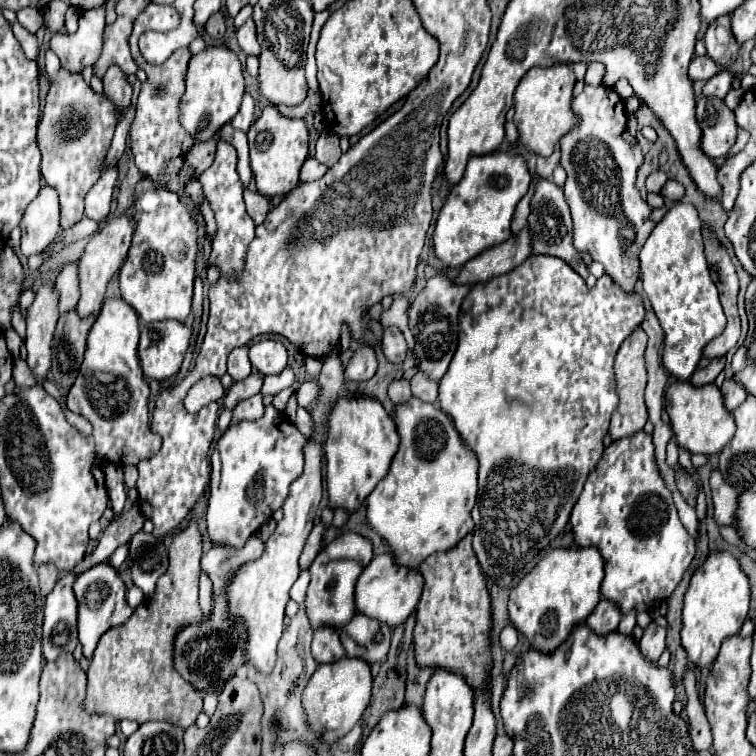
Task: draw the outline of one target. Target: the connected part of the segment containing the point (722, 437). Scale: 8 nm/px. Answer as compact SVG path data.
M680 380L674 382L674 384L668 388L668 392L666 392L666 412L668 412L668 416L670 416L670 424L672 424L674 438L676 438L678 446L686 448L690 454L696 454L696 452L698 452L698 454L706 454L706 456L716 454L716 452L720 452L720 450L730 442L730 438L732 438L734 432L736 432L734 418L732 418L730 410L726 410L724 400L722 400L722 394L720 394L720 390L716 388L716 384L706 384L706 386L696 388L696 386L692 386L690 382L680 382Z

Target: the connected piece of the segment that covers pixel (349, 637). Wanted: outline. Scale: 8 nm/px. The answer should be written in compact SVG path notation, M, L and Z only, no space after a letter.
M356 614L340 630L342 646L350 658L362 658L366 662L384 662L390 648L392 628L376 618Z

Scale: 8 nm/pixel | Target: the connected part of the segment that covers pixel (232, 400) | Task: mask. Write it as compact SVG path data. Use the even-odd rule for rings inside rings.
M258 372L250 374L250 376L248 376L246 380L242 380L242 382L234 382L234 384L230 386L230 390L226 392L226 396L222 398L222 408L224 408L224 410L234 410L234 406L236 406L238 402L242 402L242 400L246 400L246 398L258 394L260 388L262 388L262 386L260 386L262 382L264 382L264 376L258 374Z

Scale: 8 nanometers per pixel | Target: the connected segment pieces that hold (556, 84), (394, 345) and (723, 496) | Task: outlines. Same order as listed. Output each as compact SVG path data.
M554 64L548 68L534 68L516 90L514 100L514 124L520 132L520 144L532 150L538 156L550 156L558 144L558 140L572 130L572 126L578 124L578 116L572 110L572 88L574 88L576 76L568 64Z
M388 328L382 336L382 350L386 354L386 358L394 364L402 364L406 354L408 354L408 346L406 346L406 340L402 336L402 332L398 328Z
M718 470L710 476L712 500L714 500L714 518L718 524L732 524L734 522L734 508L736 508L736 490L724 482Z

